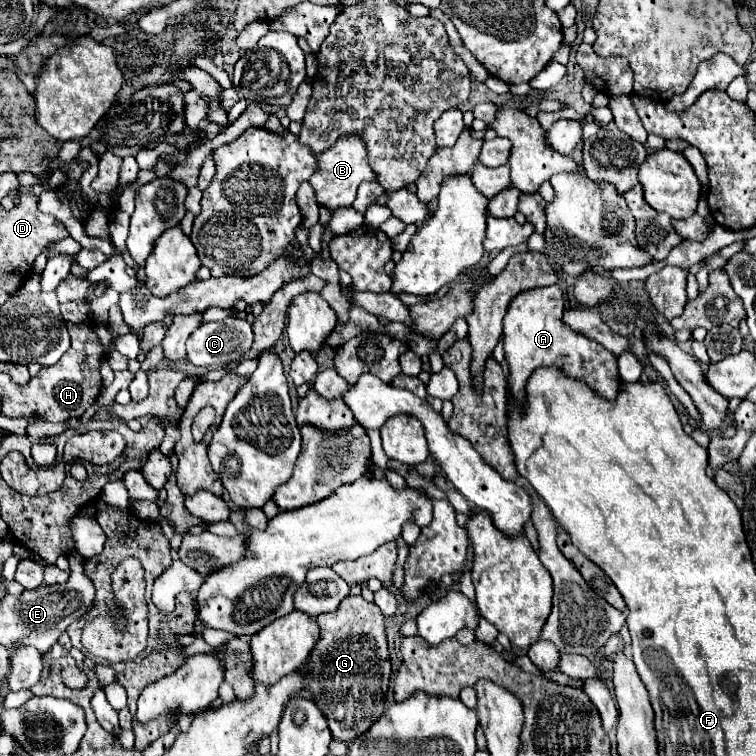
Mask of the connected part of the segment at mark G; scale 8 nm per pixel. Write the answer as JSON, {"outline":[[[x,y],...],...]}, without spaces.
{"outline":[[[347,596],[335,612],[327,612],[317,616],[317,624],[321,628],[321,636],[311,652],[311,660],[307,664],[307,690],[313,692],[315,704],[321,708],[329,722],[329,730],[335,740],[355,740],[363,736],[383,714],[385,694],[391,676],[391,662],[385,640],[385,624],[383,614],[377,604],[367,602],[363,596]]]}

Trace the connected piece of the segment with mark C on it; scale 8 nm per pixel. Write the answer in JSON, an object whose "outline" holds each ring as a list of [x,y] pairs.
{"outline":[[[225,318],[225,320],[219,320],[219,322],[205,322],[205,324],[201,324],[201,328],[197,328],[189,336],[189,340],[187,340],[187,358],[195,366],[205,366],[205,368],[225,366],[233,360],[239,360],[245,352],[249,352],[251,342],[253,342],[253,328],[247,320]]]}

